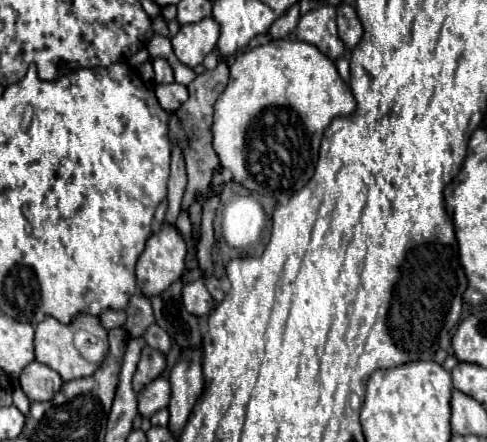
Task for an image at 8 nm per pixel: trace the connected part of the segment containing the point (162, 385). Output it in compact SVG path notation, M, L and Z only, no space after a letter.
M159 376L155 378L149 386L145 386L139 394L137 394L137 412L143 418L151 418L157 410L167 408L171 398L171 388L169 388L169 380Z

